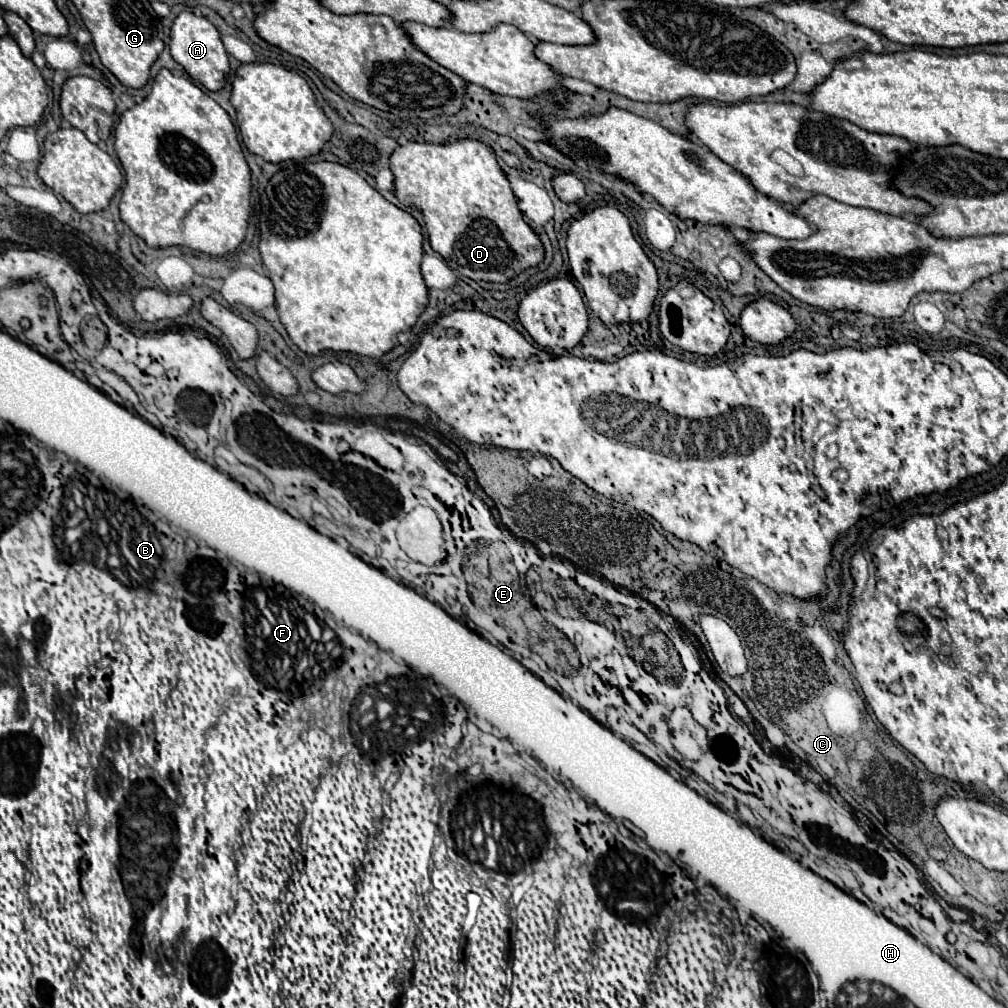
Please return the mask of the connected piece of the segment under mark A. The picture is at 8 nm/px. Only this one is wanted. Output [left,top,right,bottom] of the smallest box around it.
[171,12,231,92]

